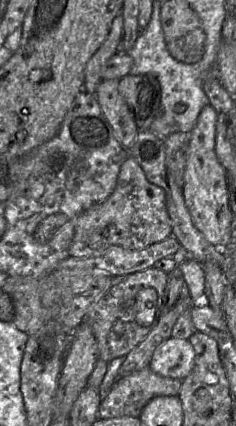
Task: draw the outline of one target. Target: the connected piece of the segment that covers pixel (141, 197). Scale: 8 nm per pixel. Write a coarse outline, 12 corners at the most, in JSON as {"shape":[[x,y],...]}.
{"shape":[[128,157],[77,218],[69,257],[171,235],[165,191]]}

